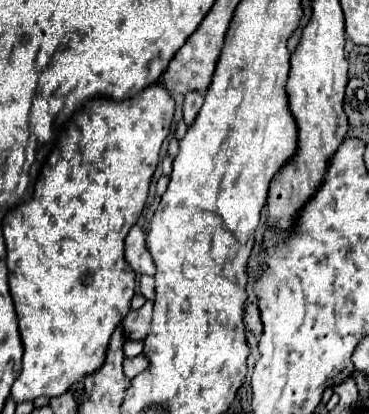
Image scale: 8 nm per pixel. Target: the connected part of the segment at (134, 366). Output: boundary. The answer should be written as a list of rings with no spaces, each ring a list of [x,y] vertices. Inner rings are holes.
[[[144,354],[133,358],[126,357],[123,362],[124,373],[129,379],[133,379],[147,369],[148,366],[149,362]]]

